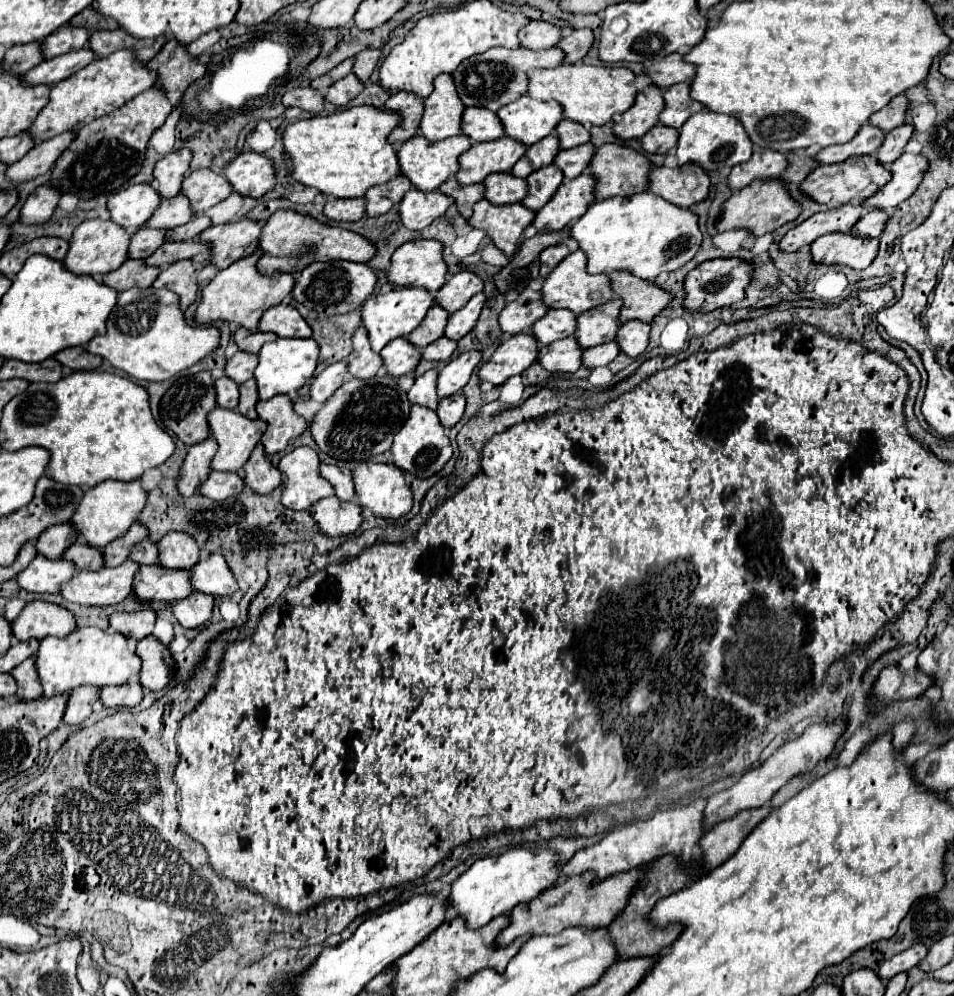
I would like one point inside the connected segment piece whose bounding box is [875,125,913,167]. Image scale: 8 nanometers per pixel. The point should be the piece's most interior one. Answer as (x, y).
(892, 146)

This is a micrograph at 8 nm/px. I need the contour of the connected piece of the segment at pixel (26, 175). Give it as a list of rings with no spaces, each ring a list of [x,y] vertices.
[[[77,127],[71,129],[69,133],[61,133],[57,137],[51,137],[49,141],[43,141],[41,145],[35,145],[21,161],[9,165],[7,177],[13,183],[23,183],[37,175],[47,173],[57,161],[57,157],[71,145],[75,135],[77,135]]]

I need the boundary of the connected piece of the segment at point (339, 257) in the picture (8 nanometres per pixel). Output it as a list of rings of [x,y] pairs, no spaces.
[[[275,211],[263,225],[257,249],[261,251],[261,257],[257,261],[257,269],[263,275],[273,273],[301,273],[305,267],[309,267],[315,261],[355,261],[355,263],[367,263],[375,255],[375,245],[371,245],[361,235],[341,229],[341,227],[329,227],[313,217],[299,215],[295,211]]]

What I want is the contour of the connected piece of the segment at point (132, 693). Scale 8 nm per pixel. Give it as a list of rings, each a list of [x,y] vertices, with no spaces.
[[[125,683],[119,687],[105,687],[99,691],[99,701],[105,707],[135,707],[143,699],[141,685],[135,683]]]

